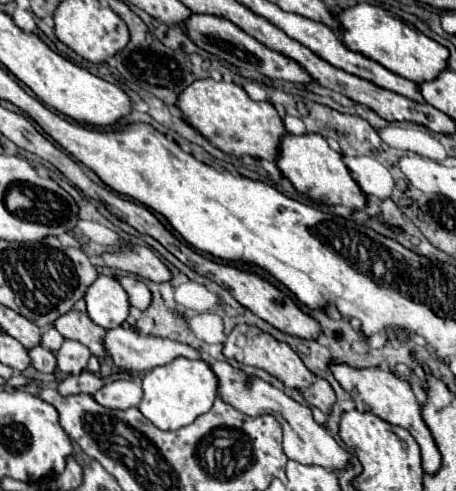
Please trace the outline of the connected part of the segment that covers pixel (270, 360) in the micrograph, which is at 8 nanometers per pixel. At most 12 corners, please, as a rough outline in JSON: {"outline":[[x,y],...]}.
{"outline":[[237,325],[223,355],[259,367],[285,387],[315,375],[297,353],[259,327]]}

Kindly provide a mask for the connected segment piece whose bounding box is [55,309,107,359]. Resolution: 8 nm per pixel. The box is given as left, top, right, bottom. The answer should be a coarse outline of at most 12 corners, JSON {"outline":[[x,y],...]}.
{"outline":[[69,311],[55,321],[65,339],[89,347],[99,359],[105,329],[97,327],[87,313]]}

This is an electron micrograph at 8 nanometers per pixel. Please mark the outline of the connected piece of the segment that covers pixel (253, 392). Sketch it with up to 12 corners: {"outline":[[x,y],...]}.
{"outline":[[211,361],[217,395],[273,415],[293,461],[343,469],[349,453],[311,409],[227,361]]}

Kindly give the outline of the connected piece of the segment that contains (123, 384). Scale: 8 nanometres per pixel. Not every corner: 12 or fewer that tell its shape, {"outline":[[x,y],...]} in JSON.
{"outline":[[137,381],[105,383],[93,399],[107,409],[139,405],[143,389]]}

